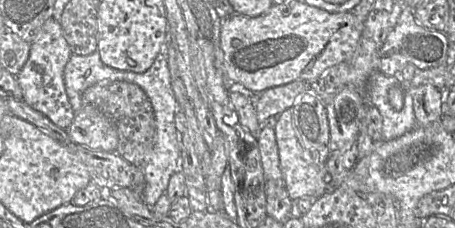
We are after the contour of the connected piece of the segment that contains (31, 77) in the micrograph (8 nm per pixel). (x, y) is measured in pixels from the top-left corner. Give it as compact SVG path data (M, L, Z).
M51 18L43 24L38 35L30 43L28 60L16 75L23 92L22 101L65 130L72 123L76 113L69 102L63 80L64 68L71 53L60 22Z

